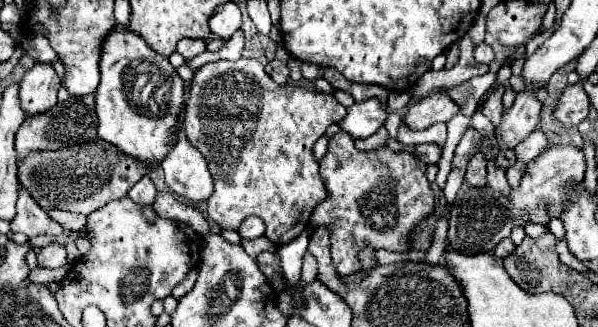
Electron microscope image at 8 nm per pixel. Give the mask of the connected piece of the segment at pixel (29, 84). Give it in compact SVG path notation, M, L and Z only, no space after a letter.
M35 62L31 70L19 82L19 100L27 116L37 116L47 112L57 104L57 90L61 86L59 76L49 64Z

